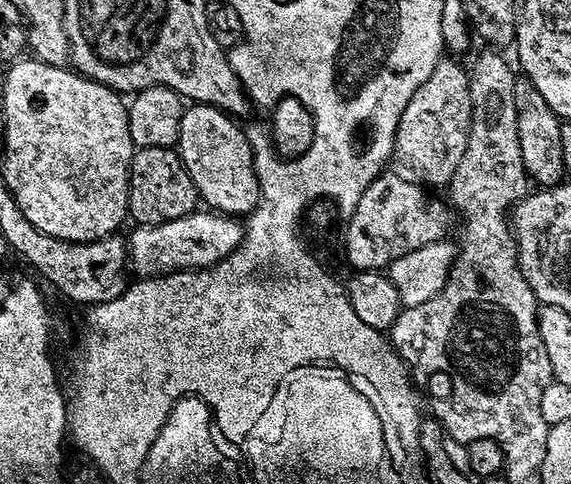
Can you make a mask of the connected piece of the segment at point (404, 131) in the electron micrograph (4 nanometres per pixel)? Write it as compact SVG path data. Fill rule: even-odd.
M442 56L437 61L431 76L419 84L415 96L407 104L401 117L401 124L397 129L397 144L395 147L396 161L401 161L409 170L414 170L416 177L426 187L448 187L452 182L459 164L463 160L463 152L467 152L467 140L473 123L473 93L469 87L469 71L456 62L456 57Z

